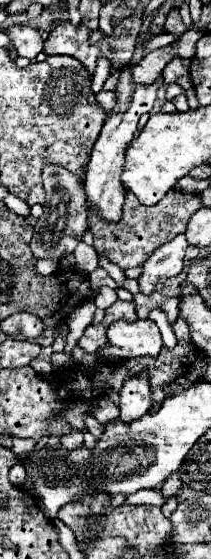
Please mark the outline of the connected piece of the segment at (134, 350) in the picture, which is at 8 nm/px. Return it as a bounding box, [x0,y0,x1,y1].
[97,320,163,358]

